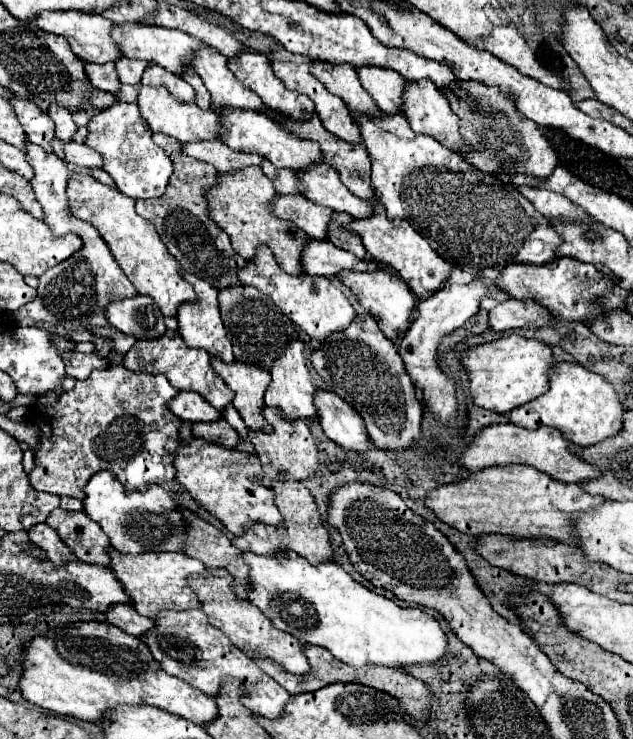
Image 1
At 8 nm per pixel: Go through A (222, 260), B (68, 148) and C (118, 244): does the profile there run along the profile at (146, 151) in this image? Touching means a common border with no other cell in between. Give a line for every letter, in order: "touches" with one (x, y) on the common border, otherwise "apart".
A: touches (171, 172)
B: touches (96, 151)
C: touches (125, 194)

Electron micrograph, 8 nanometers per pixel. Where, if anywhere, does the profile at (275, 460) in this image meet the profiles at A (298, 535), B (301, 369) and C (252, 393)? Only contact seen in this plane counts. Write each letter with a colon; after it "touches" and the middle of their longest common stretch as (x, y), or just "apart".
A: touches (285, 480)
B: touches (284, 415)
C: touches (267, 421)

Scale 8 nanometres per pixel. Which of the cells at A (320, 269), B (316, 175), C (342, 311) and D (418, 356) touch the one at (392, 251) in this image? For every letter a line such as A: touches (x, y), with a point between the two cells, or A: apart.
A: touches (373, 260)
B: touches (368, 217)
C: apart
D: touches (433, 294)

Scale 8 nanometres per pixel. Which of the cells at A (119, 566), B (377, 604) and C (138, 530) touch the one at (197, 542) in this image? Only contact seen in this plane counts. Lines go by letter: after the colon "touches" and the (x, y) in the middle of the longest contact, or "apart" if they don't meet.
A: touches (196, 559)
B: touches (248, 575)
C: touches (188, 528)

